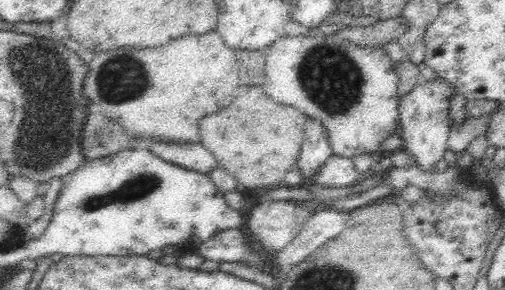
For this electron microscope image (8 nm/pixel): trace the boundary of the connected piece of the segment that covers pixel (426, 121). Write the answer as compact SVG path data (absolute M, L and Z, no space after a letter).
M442 78L421 79L406 95L398 101L398 119L400 120L398 133L402 139L401 150L407 151L420 170L436 172L436 164L443 158L447 151L449 138L448 110L450 97L455 93L455 88Z

